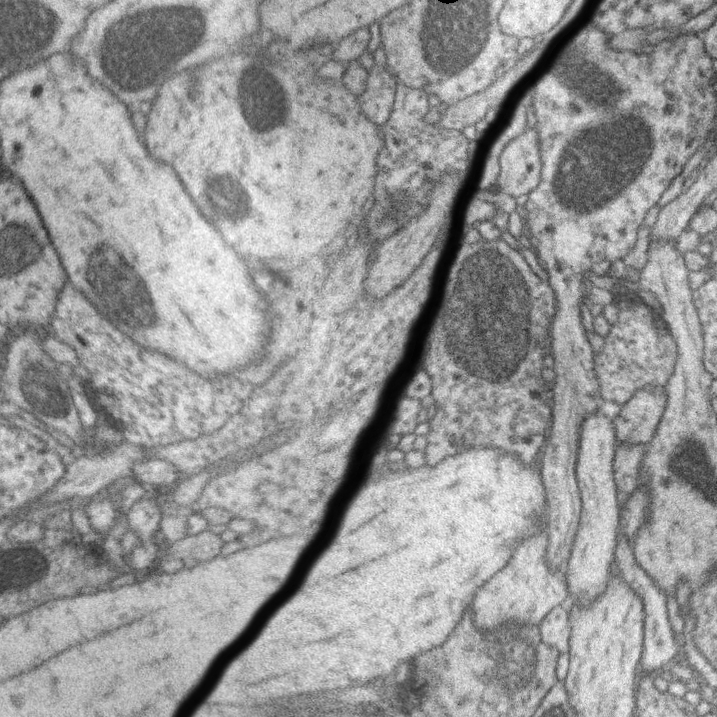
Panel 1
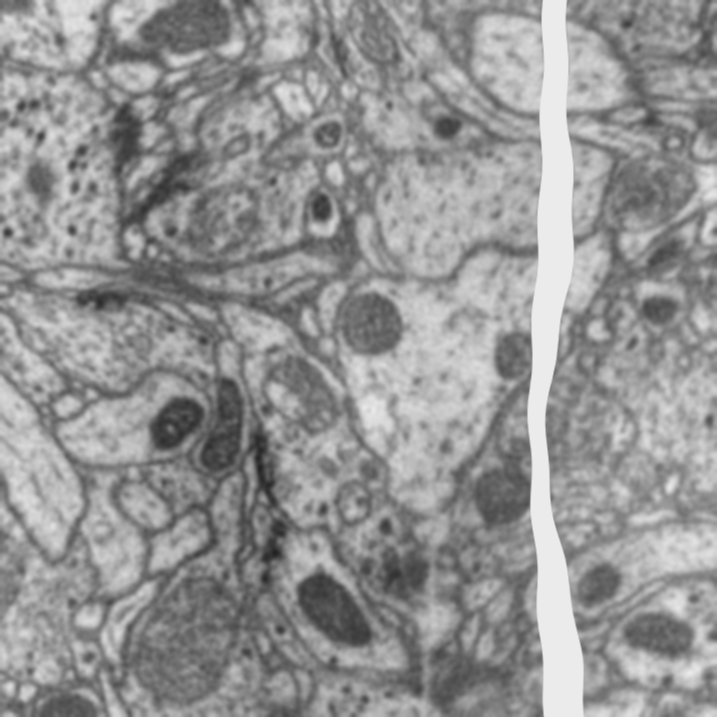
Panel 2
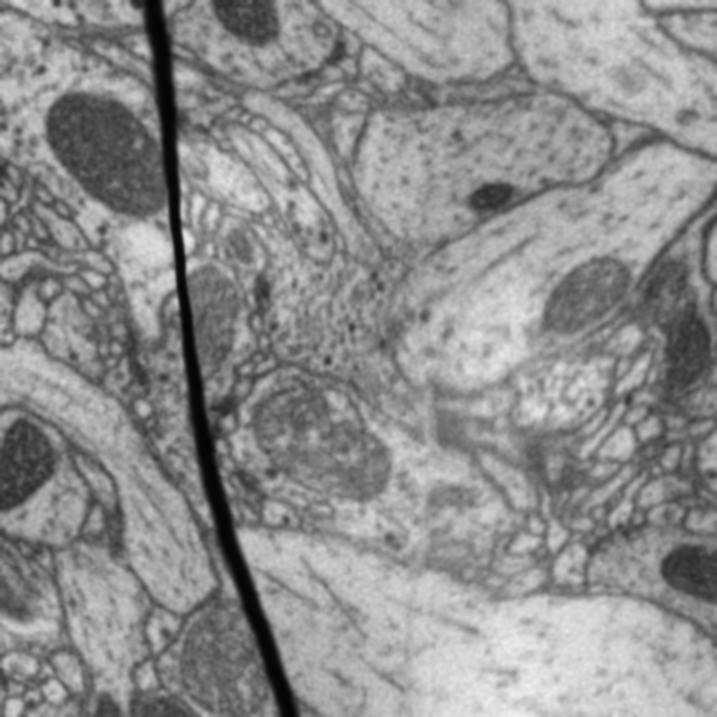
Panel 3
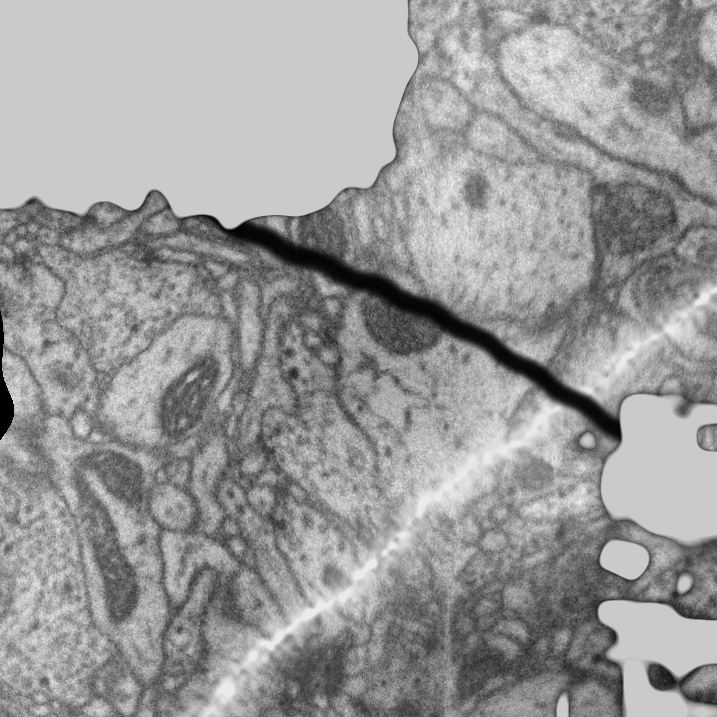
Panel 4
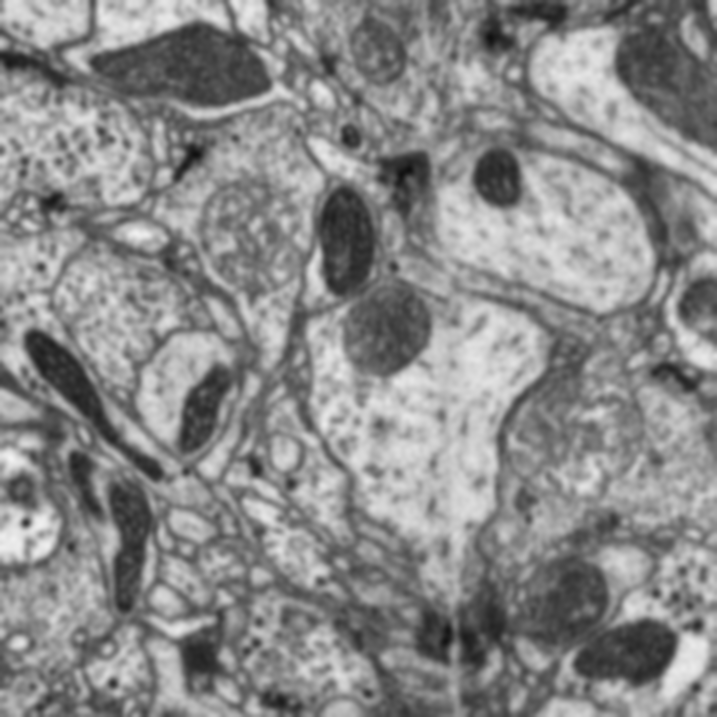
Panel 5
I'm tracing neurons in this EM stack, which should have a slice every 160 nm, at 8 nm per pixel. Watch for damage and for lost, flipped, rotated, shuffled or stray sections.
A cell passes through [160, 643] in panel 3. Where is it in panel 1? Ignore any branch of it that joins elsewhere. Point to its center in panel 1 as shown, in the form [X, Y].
[556, 631]

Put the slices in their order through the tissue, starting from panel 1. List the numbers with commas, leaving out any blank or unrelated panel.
1, 3, 2, 4, 5

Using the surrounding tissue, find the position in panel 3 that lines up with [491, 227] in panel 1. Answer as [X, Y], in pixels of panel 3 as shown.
[215, 247]

